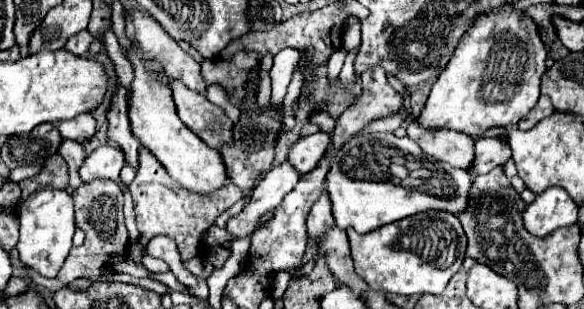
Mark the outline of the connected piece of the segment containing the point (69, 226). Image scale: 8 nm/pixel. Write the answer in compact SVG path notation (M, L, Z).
M45 188L31 194L18 211L20 219L20 241L16 249L20 251L20 259L24 265L32 267L44 277L56 277L58 269L62 267L62 261L66 259L72 237L74 237L74 203L68 191L64 189Z

